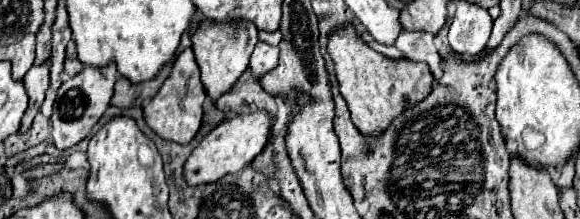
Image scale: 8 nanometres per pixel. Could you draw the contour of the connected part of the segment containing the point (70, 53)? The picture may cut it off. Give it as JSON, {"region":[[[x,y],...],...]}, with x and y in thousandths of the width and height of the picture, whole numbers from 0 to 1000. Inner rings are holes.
{"region":[[[122,183],[119,201],[116,201],[116,265],[112,265],[112,329],[119,338],[119,347],[129,347],[129,338],[136,338],[143,320],[143,292],[133,274],[133,237],[129,237],[129,192]]]}

